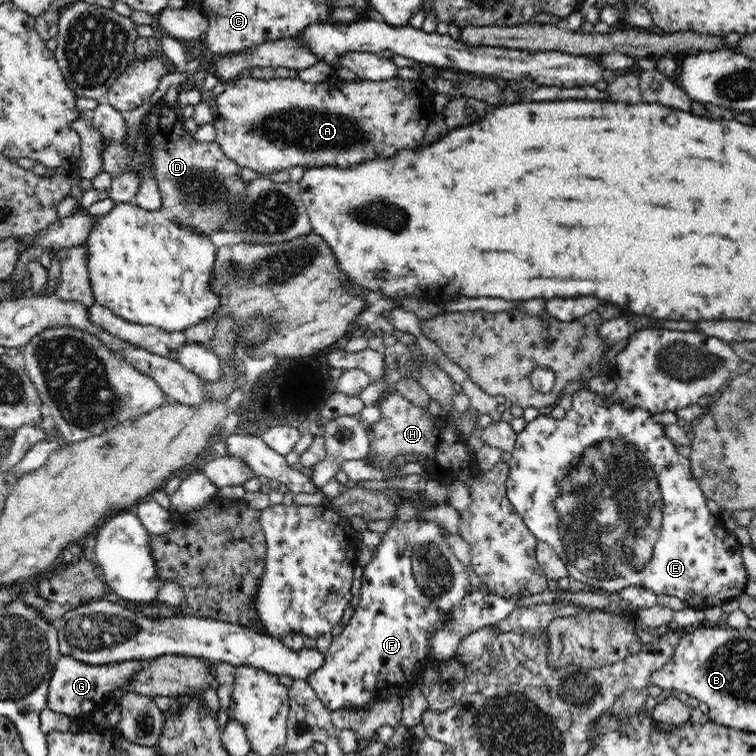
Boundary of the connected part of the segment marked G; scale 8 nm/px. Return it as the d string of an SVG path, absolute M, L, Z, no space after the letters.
M61 656L54 666L48 684L47 707L58 714L64 714L71 718L80 714L92 714L100 711L112 697L114 689L124 690L128 688L132 676L140 673L145 666L144 660L126 660L116 664L102 664L96 666L80 662L72 656Z

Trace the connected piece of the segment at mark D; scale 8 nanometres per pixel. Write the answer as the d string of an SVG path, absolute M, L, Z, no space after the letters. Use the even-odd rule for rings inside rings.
M200 72L195 77L196 84L191 89L179 88L177 108L169 107L163 102L152 108L142 120L134 142L128 143L128 134L124 142L111 142L107 138L102 138L102 159L104 171L110 173L112 179L116 178L128 170L127 166L135 153L135 148L142 140L141 180L151 172L160 187L161 206L164 205L174 213L176 223L210 237L214 232L223 232L223 226L229 219L229 206L241 202L248 183L244 183L239 177L242 168L232 162L232 159L226 158L219 144L215 141L198 142L193 139L192 133L184 130L183 123L186 119L181 111L188 105L195 107L202 101L203 80L206 74ZM129 147L132 151L128 151Z

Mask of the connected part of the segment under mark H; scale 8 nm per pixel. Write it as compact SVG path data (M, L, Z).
M390 391L380 399L378 406L381 418L368 425L369 451L367 460L380 469L386 469L396 462L396 456L407 458L407 462L419 462L427 470L428 479L438 482L463 482L470 487L472 500L460 514L460 530L458 533L464 542L470 545L470 568L482 580L488 593L502 598L528 597L548 590L549 579L536 559L537 539L524 524L524 520L515 511L507 497L506 480L508 480L508 462L498 461L490 470L480 471L476 454L466 447L466 436L455 426L448 425L448 418L434 417L426 407L420 407L409 401L402 393Z

